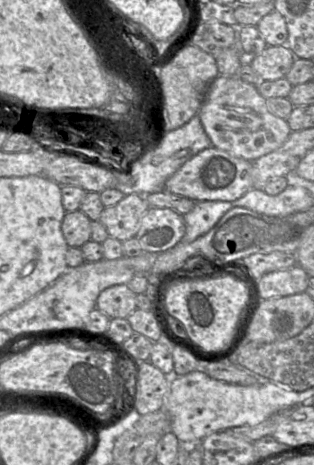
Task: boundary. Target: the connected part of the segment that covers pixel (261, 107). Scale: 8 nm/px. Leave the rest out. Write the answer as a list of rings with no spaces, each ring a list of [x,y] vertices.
[[[237,74],[218,75],[211,82],[198,115],[212,146],[248,161],[276,150],[291,133],[286,119],[268,111],[266,99],[257,87],[245,82]]]

